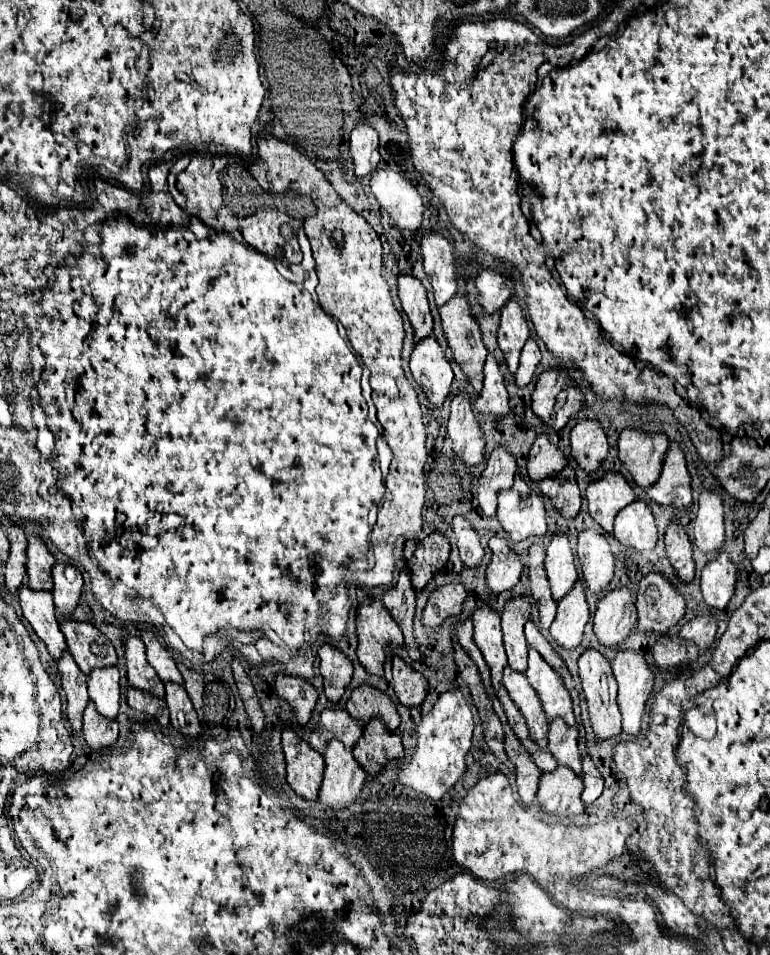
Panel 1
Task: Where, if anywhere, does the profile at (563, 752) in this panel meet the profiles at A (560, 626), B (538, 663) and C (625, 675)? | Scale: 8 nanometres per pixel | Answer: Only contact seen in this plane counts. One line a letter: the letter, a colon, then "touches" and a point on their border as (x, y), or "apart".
A: apart
B: touches (563, 720)
C: apart

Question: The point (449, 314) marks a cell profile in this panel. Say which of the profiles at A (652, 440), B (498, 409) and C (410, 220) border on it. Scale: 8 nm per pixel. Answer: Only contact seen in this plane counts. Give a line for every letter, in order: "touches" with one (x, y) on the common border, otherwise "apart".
A: apart
B: touches (482, 374)
C: apart

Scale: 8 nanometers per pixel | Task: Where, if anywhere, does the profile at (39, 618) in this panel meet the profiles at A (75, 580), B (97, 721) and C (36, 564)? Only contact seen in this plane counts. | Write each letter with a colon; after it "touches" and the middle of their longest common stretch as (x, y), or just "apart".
A: touches (54, 607)
B: apart
C: touches (37, 590)

